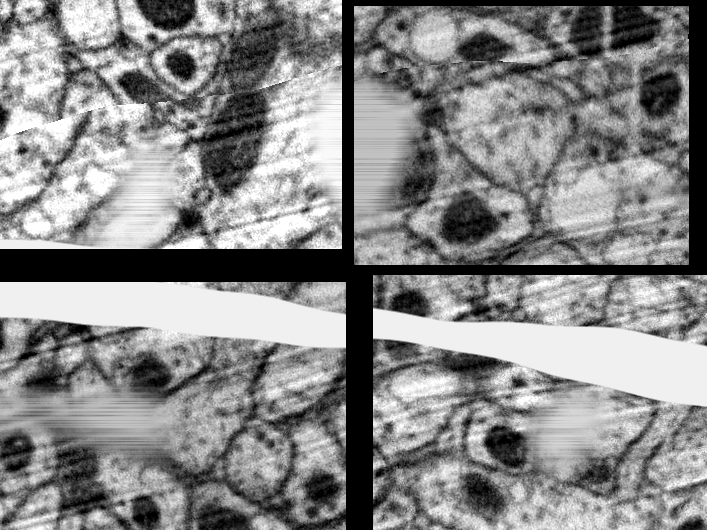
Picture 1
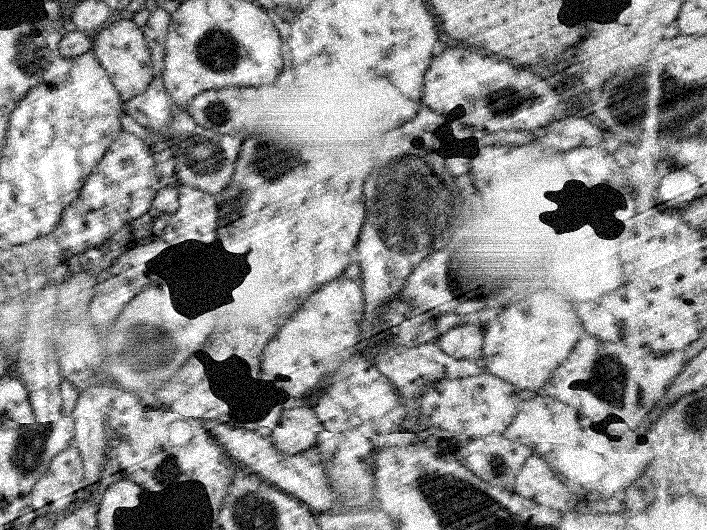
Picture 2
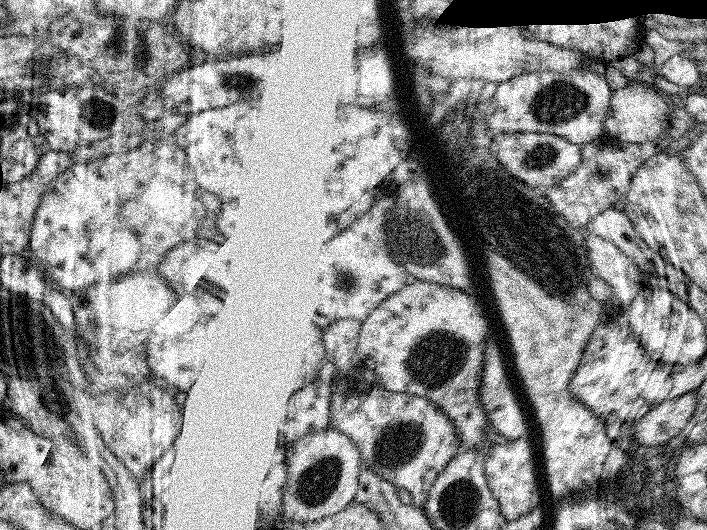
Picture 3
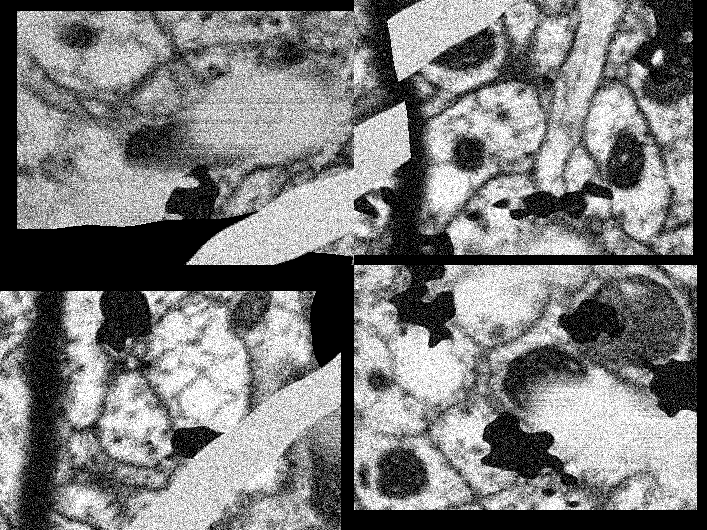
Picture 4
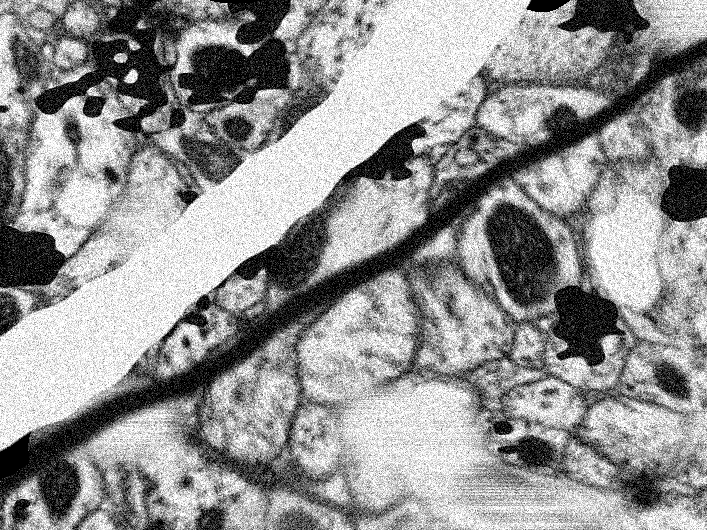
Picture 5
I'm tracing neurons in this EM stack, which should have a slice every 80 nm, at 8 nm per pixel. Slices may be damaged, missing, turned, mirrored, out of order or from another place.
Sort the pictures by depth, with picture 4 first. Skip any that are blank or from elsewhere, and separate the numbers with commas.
4, 2, 5, 1, 3

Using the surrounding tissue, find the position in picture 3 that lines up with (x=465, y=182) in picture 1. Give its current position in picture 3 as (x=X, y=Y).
(x=345, y=246)

